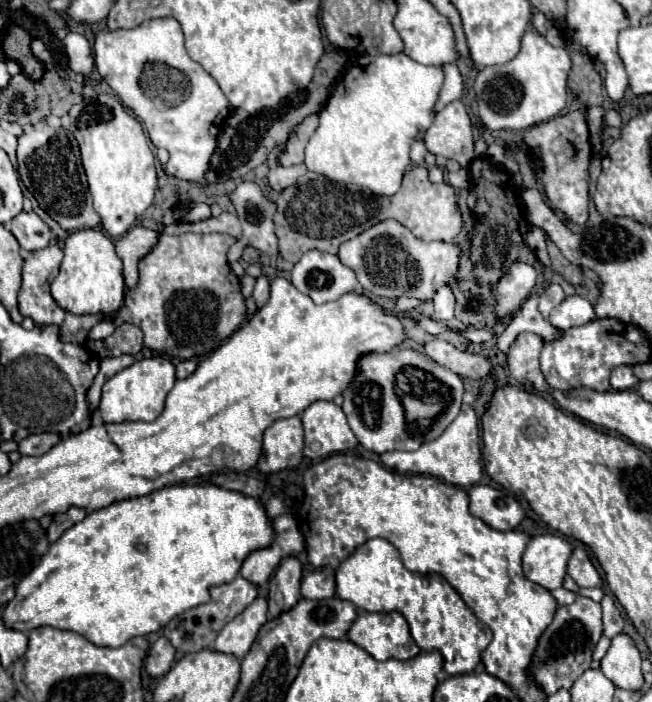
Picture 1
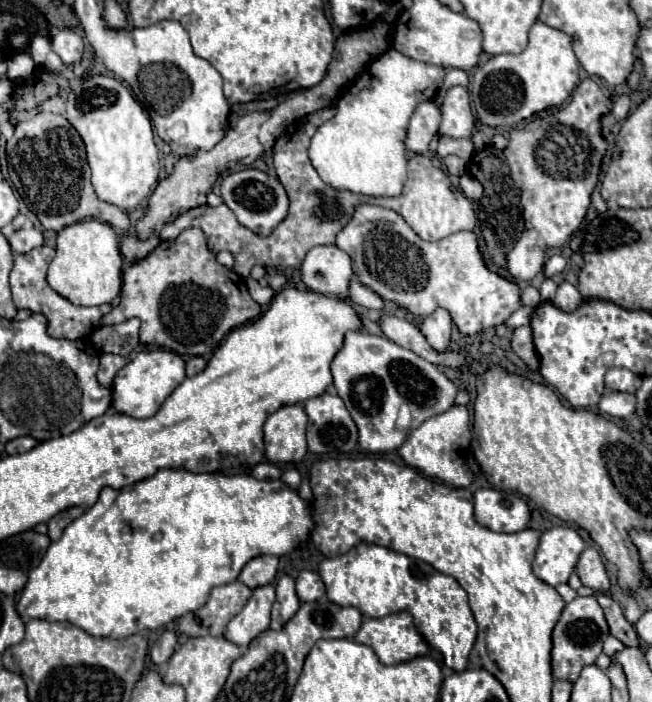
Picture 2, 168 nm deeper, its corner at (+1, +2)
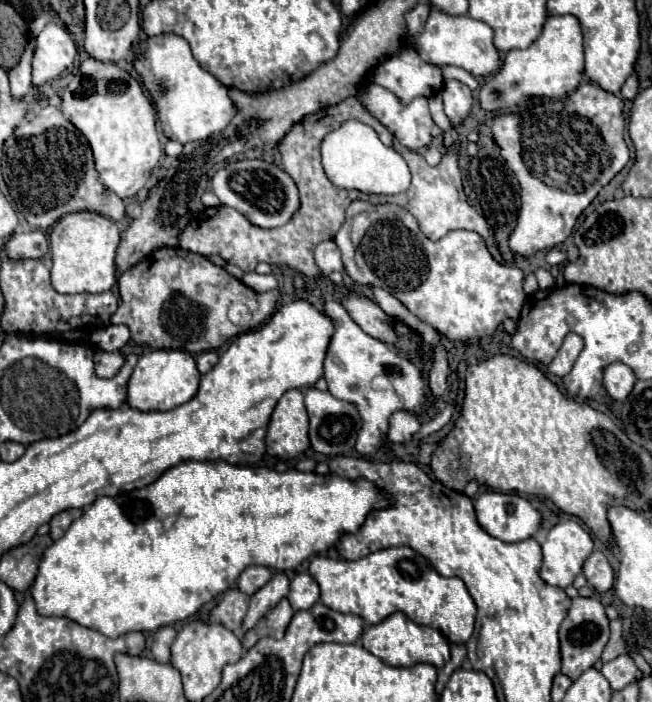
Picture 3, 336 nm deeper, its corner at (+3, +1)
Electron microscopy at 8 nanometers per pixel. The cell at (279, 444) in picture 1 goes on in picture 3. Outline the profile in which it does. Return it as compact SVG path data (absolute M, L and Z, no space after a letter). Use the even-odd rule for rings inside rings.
M287 390L277 402L269 428L267 452L279 458L295 458L309 448L309 416L303 406L305 394L301 390Z

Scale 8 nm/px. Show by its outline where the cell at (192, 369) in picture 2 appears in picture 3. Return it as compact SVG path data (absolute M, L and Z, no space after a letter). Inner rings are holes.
M201 352L201 354L197 354L195 360L197 360L197 368L199 368L199 372L205 374L205 372L209 372L209 370L217 364L219 354L217 354L217 352Z

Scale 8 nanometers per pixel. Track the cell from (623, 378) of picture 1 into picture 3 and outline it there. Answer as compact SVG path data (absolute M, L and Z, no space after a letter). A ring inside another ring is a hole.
M615 362L605 368L603 386L613 400L625 400L633 390L633 384L635 384L635 374L629 366Z

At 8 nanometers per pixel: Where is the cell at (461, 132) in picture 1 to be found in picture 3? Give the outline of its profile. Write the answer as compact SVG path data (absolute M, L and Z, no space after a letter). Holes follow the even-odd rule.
M447 80L441 90L443 104L445 104L445 114L453 122L453 126L459 126L463 118L469 114L471 104L473 104L473 94L467 84L457 82L457 80Z

